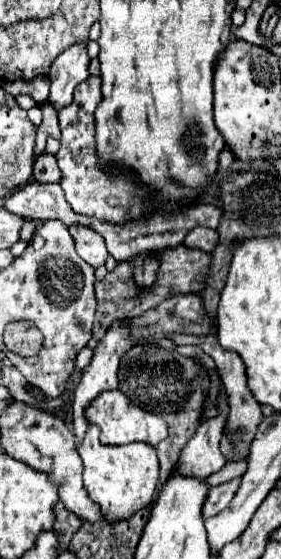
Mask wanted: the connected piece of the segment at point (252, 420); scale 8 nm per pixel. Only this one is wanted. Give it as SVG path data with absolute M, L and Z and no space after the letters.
M214 334L210 336L174 336L172 338L176 344L192 344L192 346L200 346L208 356L214 358L216 366L218 366L218 374L220 380L226 388L228 394L228 402L230 402L230 414L228 414L228 422L222 434L222 442L220 442L220 450L226 458L226 462L234 462L240 460L244 456L248 456L248 448L254 440L254 434L262 422L262 410L258 400L250 394L250 388L246 386L246 372L242 366L242 360L238 358L238 354L234 354L232 350L222 350L222 346L218 346L218 340L214 338Z

